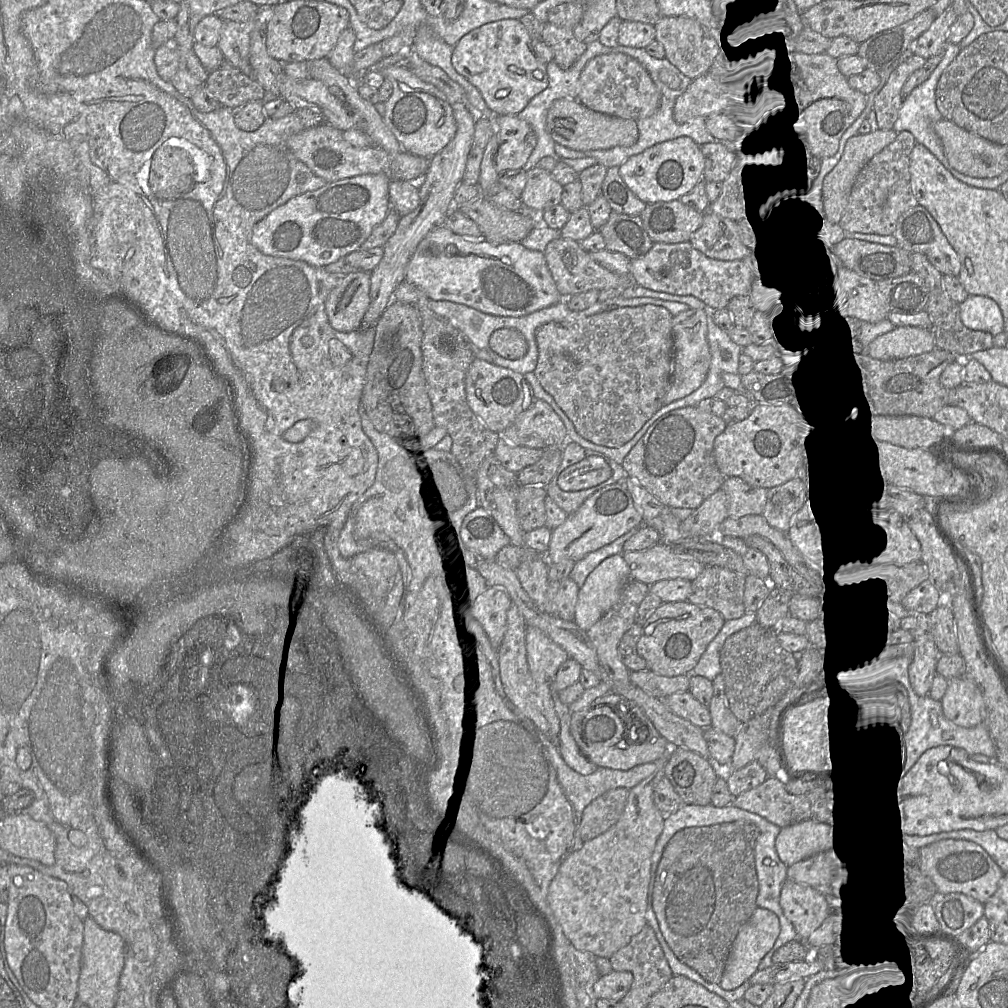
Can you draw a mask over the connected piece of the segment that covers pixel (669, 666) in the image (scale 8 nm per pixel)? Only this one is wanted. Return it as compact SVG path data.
M686 601L663 602L643 621L643 634L637 642L638 654L646 660L649 670L663 676L693 674L709 643L719 633L725 623L724 617L717 610Z

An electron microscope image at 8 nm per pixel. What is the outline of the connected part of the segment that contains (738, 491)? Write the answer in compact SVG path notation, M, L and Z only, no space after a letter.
M728 477L722 489L728 499L729 516L763 515L770 489L752 486L740 477Z

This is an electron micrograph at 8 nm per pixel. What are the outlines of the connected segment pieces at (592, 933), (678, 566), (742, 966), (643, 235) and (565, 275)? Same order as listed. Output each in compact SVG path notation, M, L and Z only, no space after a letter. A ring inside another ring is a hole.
M659 768L631 788L619 820L606 832L584 842L581 849L570 854L560 865L549 885L547 902L565 936L579 950L610 958L647 925L651 858L665 820L665 815L654 804L653 791L657 782L664 776L664 768Z
M662 540L645 550L623 551L622 555L630 567L631 578L648 585L663 579L692 581L705 568L694 557L675 552Z
M757 907L751 917L741 926L732 943L720 986L725 990L732 990L749 980L758 970L762 958L773 947L779 933L780 922L778 916L766 908Z
M612 212L599 230L606 249L626 255L631 260L642 257L654 245L645 225L638 215Z
M563 237L554 239L551 242L549 242L548 245L546 246L544 255L546 258L548 268L551 272L552 278L557 286L558 291L562 295L563 299L589 290L604 290L611 287L626 289L636 284L631 273L618 274L616 272L610 271L609 269L597 263L592 258L590 252L583 249L580 245L580 242L575 240L566 239Z

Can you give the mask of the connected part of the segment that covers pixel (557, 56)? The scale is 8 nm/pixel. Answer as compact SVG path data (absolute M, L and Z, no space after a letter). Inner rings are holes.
M545 23L541 39L552 49L553 59L562 69L569 69L587 49L588 43L578 40L573 29Z

